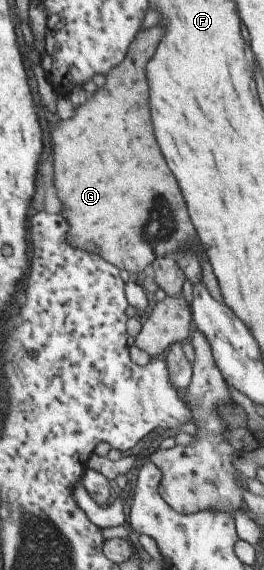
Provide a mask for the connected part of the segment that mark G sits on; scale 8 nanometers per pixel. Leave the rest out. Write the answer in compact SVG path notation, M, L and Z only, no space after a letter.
M154 25L150 29L144 29L136 35L136 39L131 41L128 46L127 54L123 60L113 67L105 76L106 84L99 88L93 94L92 99L84 102L81 106L75 108L73 117L67 120L60 120L52 131L52 153L54 153L54 187L56 187L56 195L60 199L59 214L65 219L69 225L66 241L81 250L88 250L89 252L96 252L97 256L109 261L113 266L119 270L125 269L127 272L147 272L153 259L158 259L160 256L174 255L177 248L181 247L186 240L194 237L192 231L192 223L188 223L188 211L184 211L184 199L180 197L180 187L176 187L176 181L172 177L172 173L168 171L160 149L156 147L156 139L152 135L152 123L150 123L150 111L148 111L148 87L146 87L146 79L144 79L144 67L150 59L150 55L154 55L156 45L160 43L164 35L164 25Z

